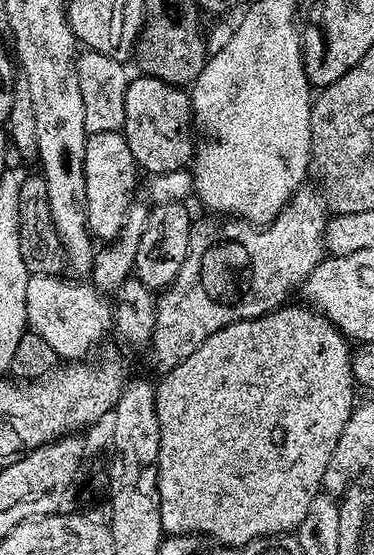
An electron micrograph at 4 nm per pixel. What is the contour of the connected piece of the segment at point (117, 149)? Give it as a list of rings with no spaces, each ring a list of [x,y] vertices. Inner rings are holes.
[[[123,131],[89,136],[84,155],[86,174],[86,202],[88,203],[88,228],[100,242],[111,242],[119,236],[128,207],[134,202],[138,169],[130,146],[126,146]]]

